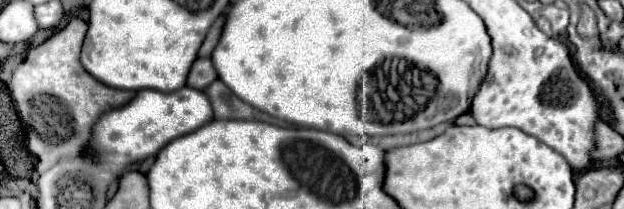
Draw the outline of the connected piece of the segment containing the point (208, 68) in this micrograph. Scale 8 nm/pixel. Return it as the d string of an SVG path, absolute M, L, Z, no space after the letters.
M197 59L197 61L193 63L193 67L191 67L187 85L193 87L193 89L205 89L205 87L209 87L215 79L217 79L217 71L213 69L211 59Z

